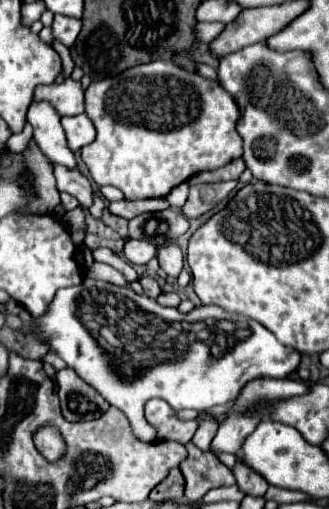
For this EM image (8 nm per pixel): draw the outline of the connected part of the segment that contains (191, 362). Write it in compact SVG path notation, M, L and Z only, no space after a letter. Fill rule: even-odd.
M85 277L83 285L59 289L57 295L53 297L53 301L49 303L45 315L31 317L29 325L31 325L33 333L39 339L45 339L45 343L49 343L49 349L55 351L69 367L73 367L83 381L93 385L113 407L121 409L129 417L129 421L133 425L133 433L143 441L156 441L157 439L156 430L144 416L144 406L149 399L163 399L175 411L177 409L211 409L215 405L225 405L225 403L233 401L239 395L241 387L251 379L257 379L257 377L287 377L299 365L299 359L301 359L301 355L297 351L281 345L277 341L277 337L271 331L267 331L261 323L257 323L253 319L247 319L243 315L227 313L219 307L205 307L205 305L199 307L199 309L193 309L187 315L181 315L177 309L161 307L153 299L149 299L147 295L137 295L129 287L117 287L117 285L97 281L97 279L91 279L91 277ZM109 291L131 299L143 311L155 313L155 315L163 317L165 321L191 321L191 323L195 323L195 321L203 321L203 319L209 319L209 317L211 319L239 321L245 327L243 341L239 339L235 343L235 347L221 357L213 357L209 347L205 343L197 341L197 343L191 345L189 351L183 353L183 357L179 357L175 361L159 363L155 367L139 367L135 377L119 375L115 365L109 361L107 351L87 333L87 327L81 321L81 315L89 313L89 297L99 299L101 295L105 295ZM185 317L191 317L191 319L185 319ZM69 321L75 323L77 327L69 327Z

